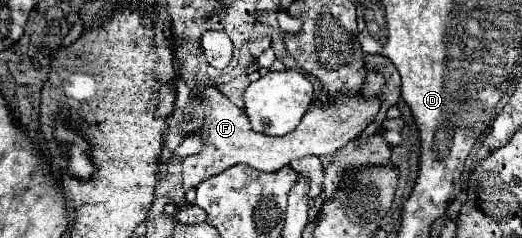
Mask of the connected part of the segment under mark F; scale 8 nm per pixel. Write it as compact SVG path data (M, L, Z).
M371 70L367 72L367 80L359 92L347 92L343 100L337 98L321 98L315 100L317 104L311 104L311 108L305 112L299 128L285 136L267 136L251 130L251 124L247 120L247 114L237 108L233 102L227 100L225 94L221 94L215 88L207 88L201 92L197 104L195 104L195 118L187 120L183 130L191 130L205 138L205 148L183 160L183 188L185 192L189 188L197 188L203 180L235 166L235 164L247 164L263 172L277 172L279 168L287 166L293 158L303 158L309 154L315 156L329 156L335 150L343 148L349 140L359 136L377 116L381 108L379 92L383 88L385 80L383 74Z

